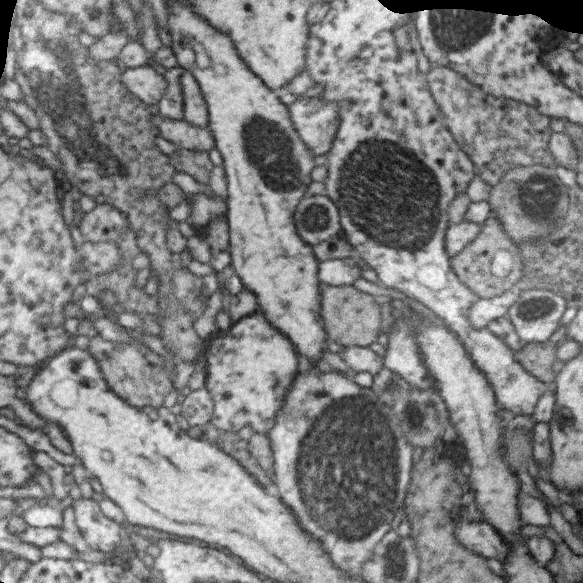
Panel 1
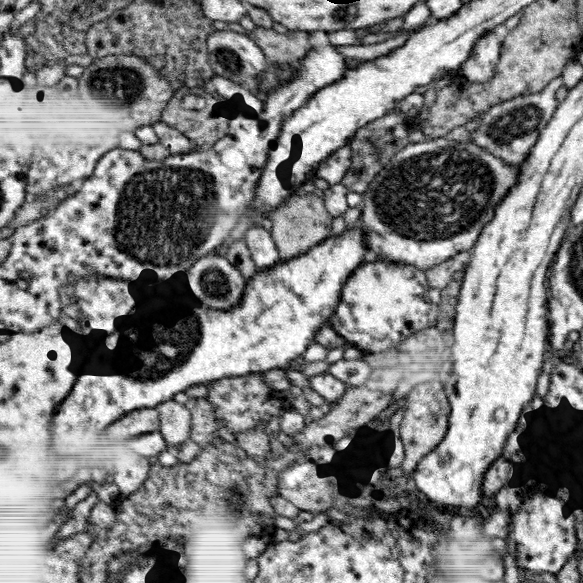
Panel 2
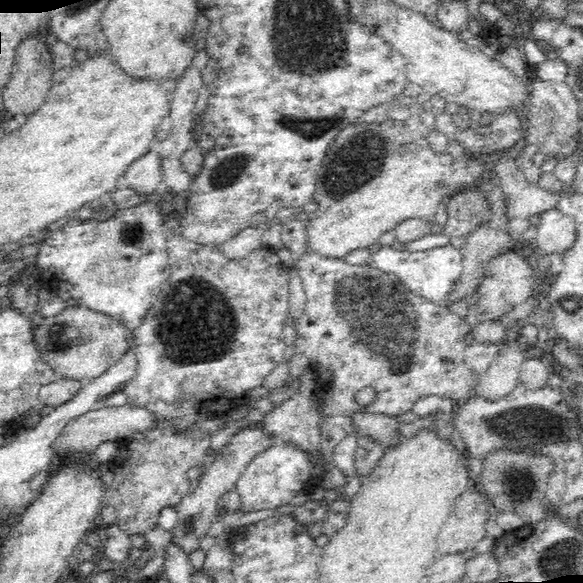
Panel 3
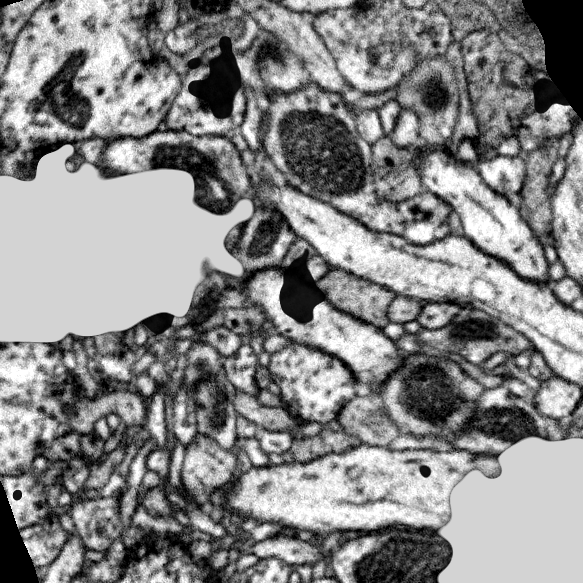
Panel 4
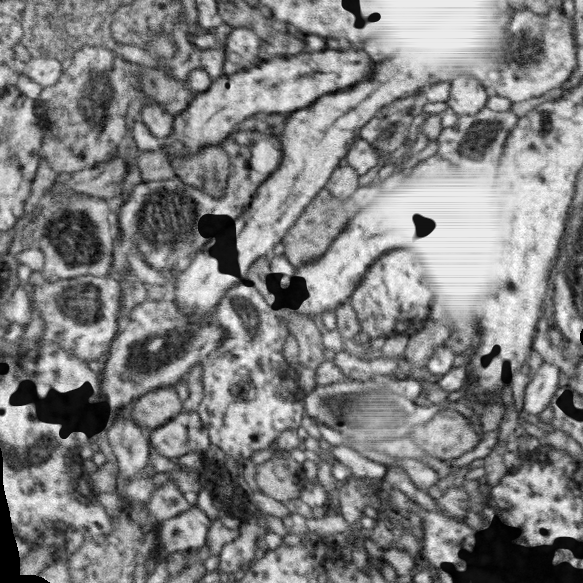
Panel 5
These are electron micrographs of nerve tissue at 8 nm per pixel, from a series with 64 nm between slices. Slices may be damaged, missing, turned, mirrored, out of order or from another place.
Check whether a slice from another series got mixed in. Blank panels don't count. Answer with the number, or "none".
3

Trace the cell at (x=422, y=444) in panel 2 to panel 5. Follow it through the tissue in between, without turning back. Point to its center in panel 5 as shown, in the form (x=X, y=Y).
(x=448, y=436)

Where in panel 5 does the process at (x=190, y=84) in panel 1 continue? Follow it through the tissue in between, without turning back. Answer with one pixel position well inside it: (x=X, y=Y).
(x=163, y=405)

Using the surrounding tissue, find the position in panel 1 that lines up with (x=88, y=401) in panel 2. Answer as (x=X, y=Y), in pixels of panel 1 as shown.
(x=225, y=71)

